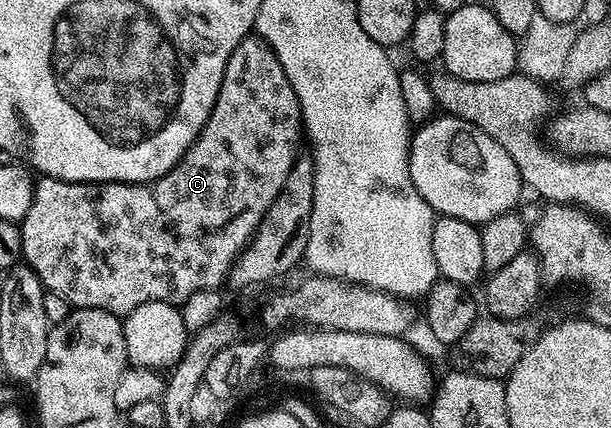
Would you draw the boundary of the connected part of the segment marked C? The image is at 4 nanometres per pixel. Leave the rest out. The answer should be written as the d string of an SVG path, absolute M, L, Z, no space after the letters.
M250 35L244 37L239 43L239 47L235 47L235 51L231 51L231 59L227 59L227 67L223 71L223 83L219 87L219 95L215 99L215 107L211 111L211 115L207 119L207 123L203 127L203 131L197 134L195 143L191 148L185 152L185 155L179 159L177 163L169 166L169 170L163 174L159 179L154 181L64 181L63 179L55 179L54 177L46 177L44 175L36 178L33 186L33 198L31 199L31 207L27 207L27 215L19 224L21 227L21 256L24 264L28 265L36 277L41 280L41 286L44 287L46 293L54 293L59 295L62 299L67 299L67 303L73 309L102 309L108 313L113 313L119 318L128 317L131 311L135 311L135 307L143 307L143 303L151 303L152 301L162 301L168 305L180 306L181 302L187 299L187 295L195 295L195 291L203 291L204 289L221 289L229 280L229 273L232 272L233 266L237 262L237 258L244 252L246 246L253 240L253 234L256 233L257 228L261 226L261 221L267 215L267 211L275 203L277 196L283 191L283 183L287 183L287 175L291 175L293 165L296 163L299 150L297 148L303 143L303 122L301 119L301 108L299 107L299 99L295 95L295 91L291 87L291 83L287 79L287 75L283 71L283 67L279 63L279 59L275 55L275 51L271 51L271 47L267 42L259 36Z

